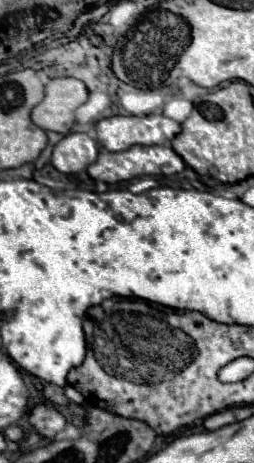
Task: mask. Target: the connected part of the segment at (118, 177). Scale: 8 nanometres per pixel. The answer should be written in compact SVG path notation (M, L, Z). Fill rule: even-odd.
M132 146L124 152L100 150L98 160L88 166L94 180L116 184L136 176L172 176L184 170L184 160L170 146Z

